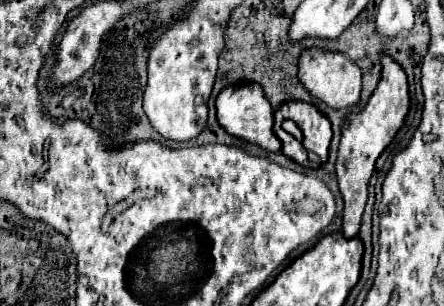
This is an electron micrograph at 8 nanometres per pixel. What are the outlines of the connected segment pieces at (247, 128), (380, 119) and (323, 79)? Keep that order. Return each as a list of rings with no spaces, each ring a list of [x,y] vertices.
[[[242,83],[242,85],[224,87],[216,97],[216,115],[218,115],[218,123],[230,135],[256,143],[266,151],[280,151],[280,141],[272,131],[272,107],[268,99],[264,99],[264,93],[260,91],[258,83]]]
[[[380,53],[380,65],[382,65],[382,77],[378,87],[370,95],[366,107],[356,115],[356,119],[346,119],[342,125],[342,141],[338,149],[338,161],[336,161],[336,179],[344,199],[342,233],[348,239],[356,237],[360,231],[360,219],[368,199],[368,181],[372,177],[376,159],[386,149],[386,145],[394,139],[396,131],[402,127],[410,105],[404,69],[386,53]]]
[[[304,49],[298,59],[298,79],[302,85],[320,101],[330,107],[348,107],[356,105],[360,99],[362,77],[356,63],[348,59],[348,55],[340,51],[326,51],[326,49]]]

